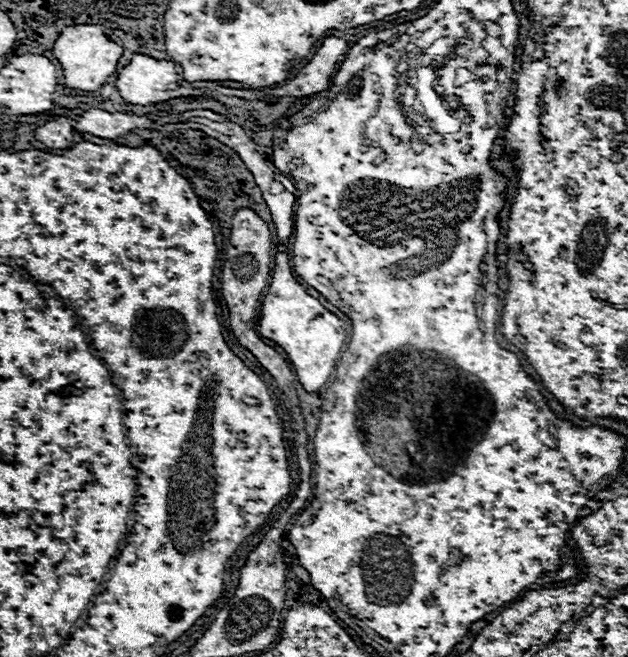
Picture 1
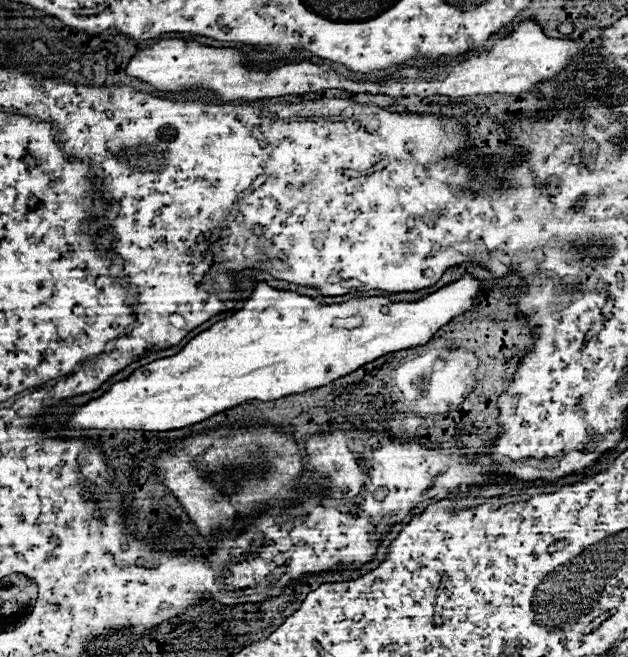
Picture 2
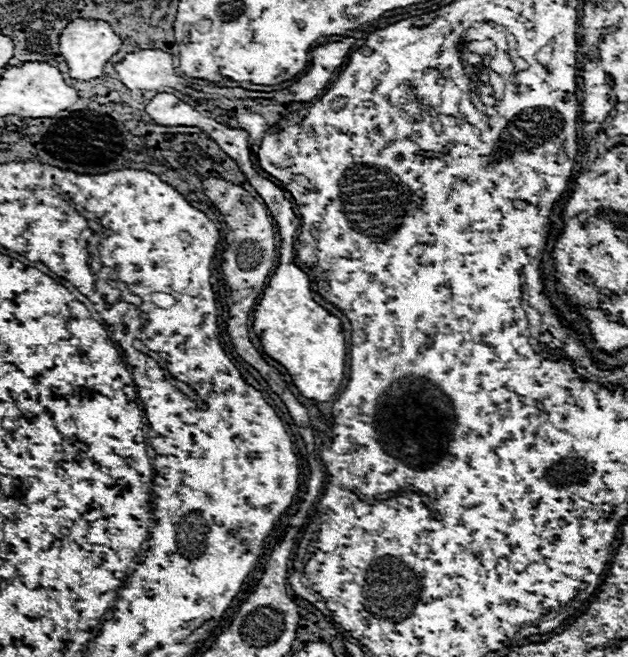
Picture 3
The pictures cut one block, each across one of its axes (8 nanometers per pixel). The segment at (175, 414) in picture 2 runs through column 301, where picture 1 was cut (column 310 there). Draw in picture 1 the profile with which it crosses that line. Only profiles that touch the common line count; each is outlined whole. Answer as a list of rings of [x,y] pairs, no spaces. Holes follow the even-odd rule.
[[[286,254],[276,256],[276,266],[272,272],[272,282],[266,298],[262,300],[262,316],[258,332],[270,338],[288,354],[296,376],[306,392],[316,392],[330,378],[338,352],[346,340],[348,322],[342,322],[336,314],[326,310],[316,298],[312,298],[304,286],[300,286],[290,270],[290,260]]]

